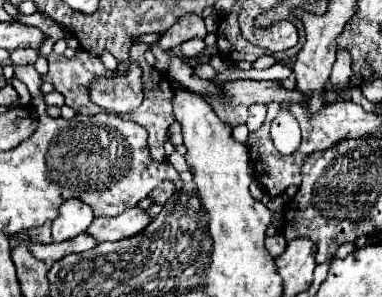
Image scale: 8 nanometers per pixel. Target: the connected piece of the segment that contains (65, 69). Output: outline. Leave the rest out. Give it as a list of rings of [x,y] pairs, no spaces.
[[[79,49],[73,59],[53,53],[53,59],[49,57],[49,71],[43,79],[53,83],[55,91],[59,91],[65,97],[65,103],[77,113],[97,113],[99,107],[91,105],[87,97],[87,85],[91,85],[93,77],[103,73],[107,73],[107,69],[101,59]]]

